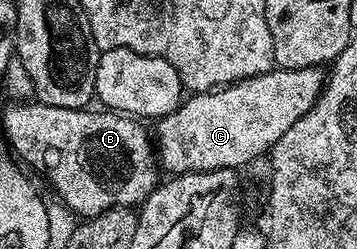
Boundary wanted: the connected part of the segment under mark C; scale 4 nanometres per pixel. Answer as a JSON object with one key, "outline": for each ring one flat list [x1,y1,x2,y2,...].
{"outline":[[281,67,237,83,229,82,227,87,201,90,201,95,189,94,169,115,155,120,154,146,161,168,172,175,227,167,241,169,259,155,267,156,282,133,298,117,310,113,325,82,325,72,319,67]]}

